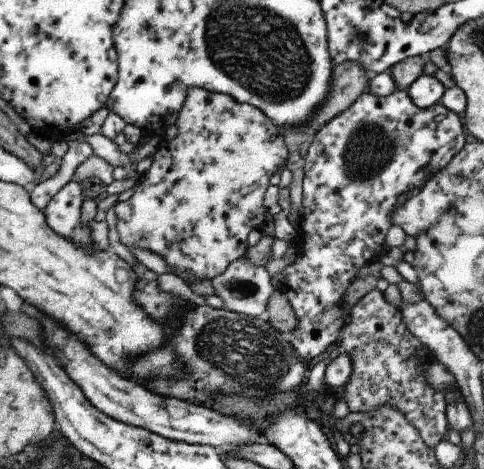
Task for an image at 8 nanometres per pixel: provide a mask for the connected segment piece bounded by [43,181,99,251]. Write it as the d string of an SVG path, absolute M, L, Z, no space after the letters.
M70 181L56 193L43 211L47 223L54 232L79 247L96 251L99 249L93 243L91 232L86 225L83 225L81 217L82 191L78 181Z

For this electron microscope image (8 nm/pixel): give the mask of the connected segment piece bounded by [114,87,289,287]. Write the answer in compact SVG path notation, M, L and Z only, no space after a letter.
M196 87L187 90L186 100L184 101L182 110L179 112L175 125L178 127L176 138L170 142L165 142L153 154L150 168L140 176L140 181L135 183L134 194L132 194L129 200L117 201L114 208L120 242L126 247L147 248L159 254L174 269L174 274L183 278L189 287L187 279L193 281L196 278L211 280L214 277L220 276L230 266L231 262L246 254L246 251L250 247L247 243L248 234L254 228L260 229L267 218L268 212L264 207L263 200L266 189L270 185L270 178L272 178L272 174L277 171L281 172L284 166L286 166L289 152L277 126L262 111L259 111L252 105L236 102L227 94L211 93L203 88Z

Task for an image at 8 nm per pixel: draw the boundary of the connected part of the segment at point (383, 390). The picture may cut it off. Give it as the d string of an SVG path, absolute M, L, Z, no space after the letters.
M377 288L356 301L350 308L348 322L342 327L342 346L339 351L348 353L353 362L345 401L350 411L371 411L388 403L406 415L419 432L427 447L435 446L447 438L450 428L447 421L445 396L437 391L422 374L417 353L423 348L404 322L400 308L390 305Z

